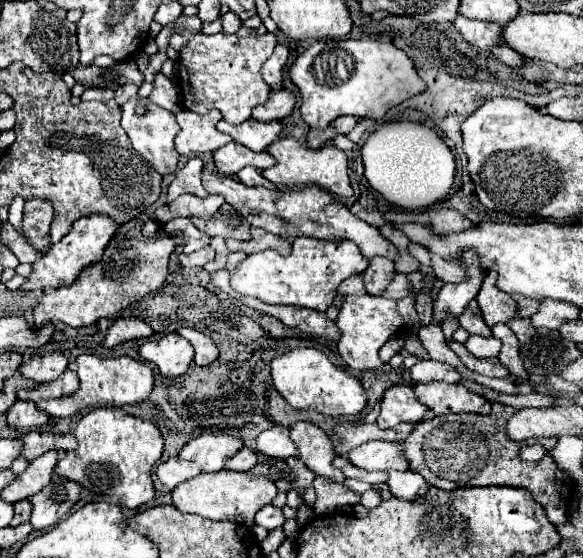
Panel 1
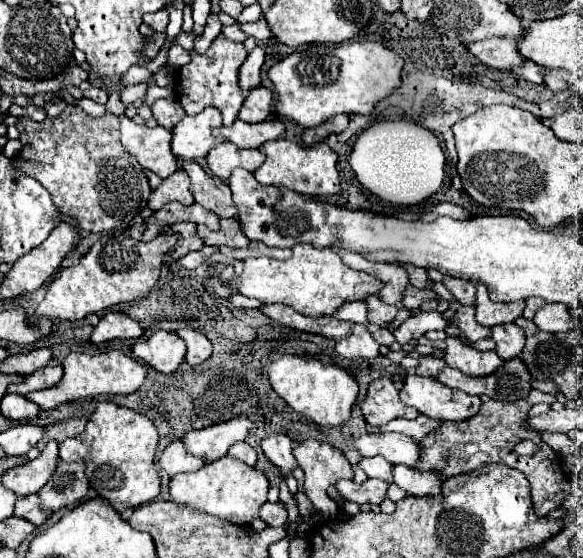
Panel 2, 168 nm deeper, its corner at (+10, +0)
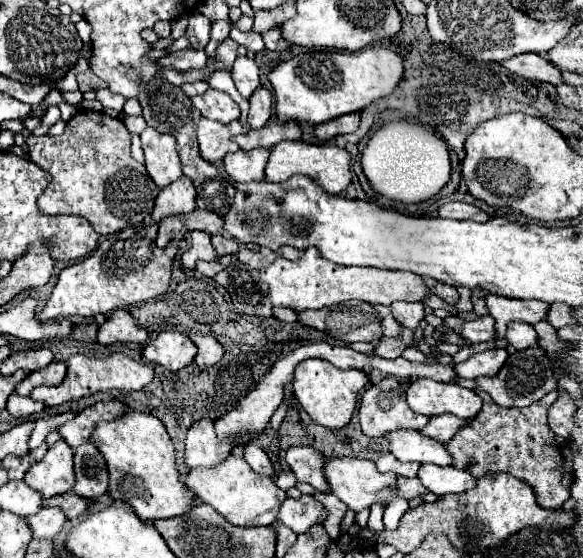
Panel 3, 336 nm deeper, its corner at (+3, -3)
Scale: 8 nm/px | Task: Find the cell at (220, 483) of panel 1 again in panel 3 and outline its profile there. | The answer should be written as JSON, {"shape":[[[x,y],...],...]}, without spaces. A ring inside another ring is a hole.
{"shape":[[[231,453],[223,463],[215,467],[195,467],[187,475],[187,487],[195,491],[195,495],[209,503],[215,511],[219,511],[229,523],[239,527],[257,527],[271,525],[277,521],[277,513],[281,503],[287,499],[285,491],[281,491],[273,479],[257,475],[241,455]]]}

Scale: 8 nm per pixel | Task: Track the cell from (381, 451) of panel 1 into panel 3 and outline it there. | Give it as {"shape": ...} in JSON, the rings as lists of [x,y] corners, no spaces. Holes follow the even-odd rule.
{"shape":[[[399,429],[387,435],[391,445],[391,453],[399,461],[417,461],[417,463],[435,463],[435,465],[451,465],[449,451],[443,443],[429,439],[421,431],[415,429]]]}

